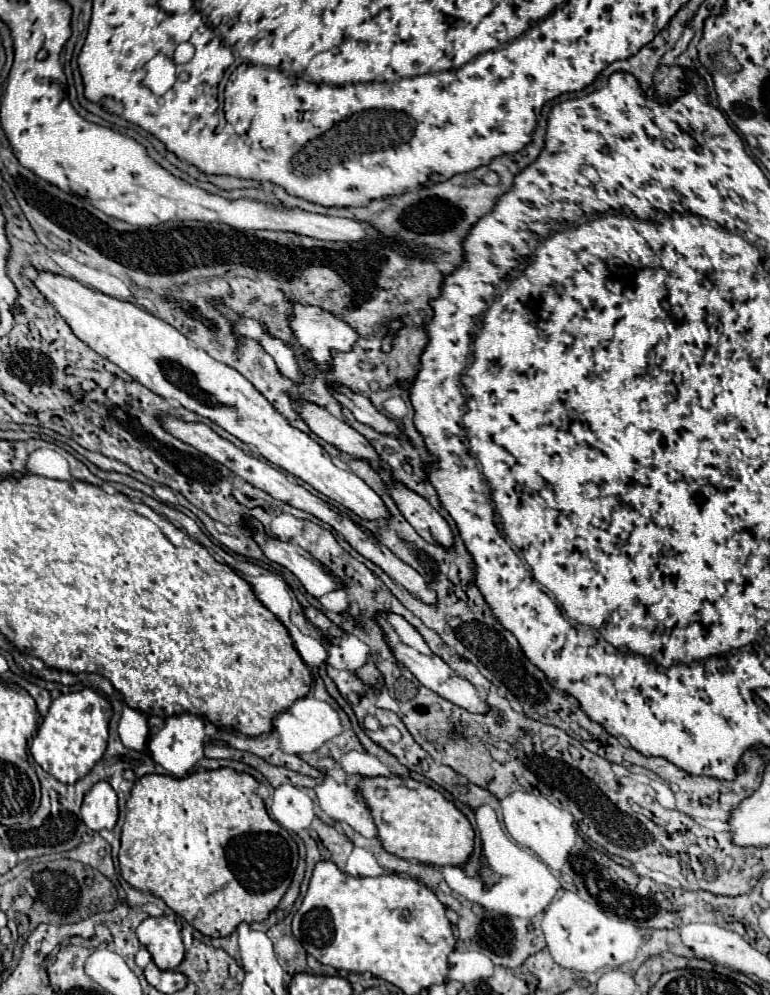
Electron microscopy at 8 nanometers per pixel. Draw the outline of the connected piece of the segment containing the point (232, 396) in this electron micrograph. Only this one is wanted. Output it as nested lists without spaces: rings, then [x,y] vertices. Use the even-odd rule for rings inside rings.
[[[41,272],[33,282],[39,292],[49,302],[53,302],[55,310],[65,318],[77,338],[81,338],[101,356],[109,358],[149,390],[161,394],[167,400],[173,398],[187,410],[219,424],[223,430],[255,448],[271,464],[311,484],[317,492],[345,506],[359,518],[387,520],[391,516],[379,494],[375,494],[351,470],[337,468],[331,462],[331,456],[305,432],[293,428],[245,376],[217,362],[205,350],[195,348],[193,342],[189,342],[179,330],[173,330],[173,326],[169,326],[165,320],[155,318],[131,302],[105,296],[85,288],[77,280],[59,274]]]

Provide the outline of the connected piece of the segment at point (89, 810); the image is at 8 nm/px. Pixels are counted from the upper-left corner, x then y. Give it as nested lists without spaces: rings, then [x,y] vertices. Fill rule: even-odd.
[[[97,782],[83,800],[81,806],[81,818],[85,826],[93,832],[97,830],[113,830],[117,822],[119,810],[117,810],[117,794],[111,788],[109,782]]]

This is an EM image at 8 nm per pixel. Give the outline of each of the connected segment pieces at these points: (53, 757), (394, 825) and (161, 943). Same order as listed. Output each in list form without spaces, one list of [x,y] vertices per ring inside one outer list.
[[[91,688],[61,694],[53,700],[31,744],[31,754],[35,762],[57,780],[65,784],[75,784],[101,760],[107,746],[107,724],[111,714],[113,710],[109,702]]]
[[[373,776],[359,778],[357,792],[365,800],[383,848],[399,858],[437,866],[461,866],[473,852],[473,828],[469,820],[435,788],[413,778]]]
[[[149,916],[137,926],[137,938],[151,952],[153,962],[161,970],[175,970],[183,962],[185,948],[181,930],[173,920],[167,920],[165,916]]]

